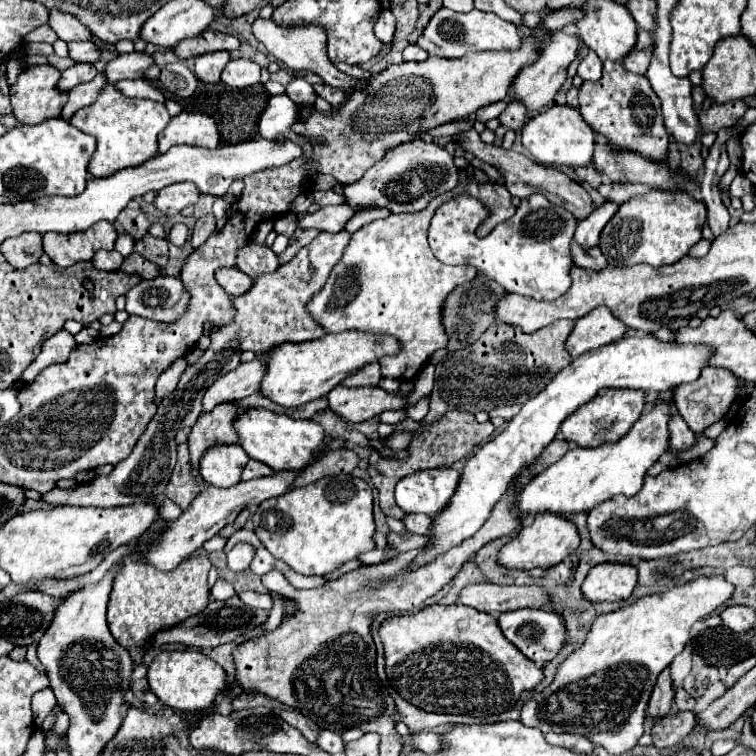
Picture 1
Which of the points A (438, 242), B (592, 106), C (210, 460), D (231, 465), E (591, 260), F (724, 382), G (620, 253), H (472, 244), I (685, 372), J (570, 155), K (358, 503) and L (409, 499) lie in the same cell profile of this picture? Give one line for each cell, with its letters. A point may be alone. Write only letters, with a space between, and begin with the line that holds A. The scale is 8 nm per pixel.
A H
B
C D
E
F
G
I
J
K
L

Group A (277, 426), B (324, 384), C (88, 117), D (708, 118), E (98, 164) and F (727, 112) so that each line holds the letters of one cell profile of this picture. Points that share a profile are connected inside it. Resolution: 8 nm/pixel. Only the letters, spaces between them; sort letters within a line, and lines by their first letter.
A
B
C E
D F

